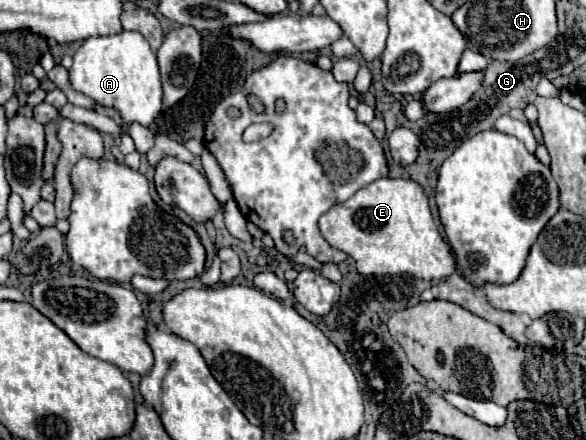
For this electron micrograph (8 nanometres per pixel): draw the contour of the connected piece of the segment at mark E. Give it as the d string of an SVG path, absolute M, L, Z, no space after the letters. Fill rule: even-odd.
M376 179L348 201L328 209L318 219L318 227L334 249L354 259L360 275L408 273L418 279L434 281L458 273L458 259L432 219L428 195L424 187L412 179Z

